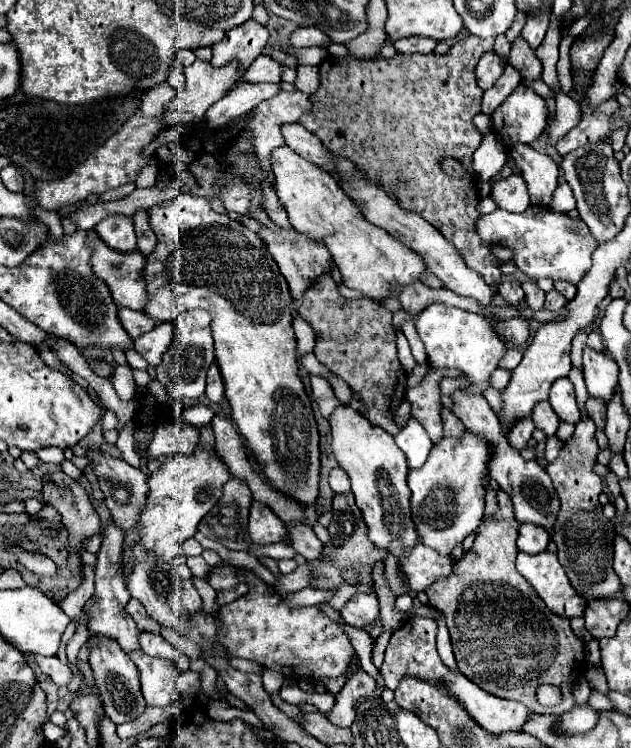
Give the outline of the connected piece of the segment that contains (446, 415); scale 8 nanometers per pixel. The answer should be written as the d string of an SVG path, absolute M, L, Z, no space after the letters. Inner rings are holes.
M443 408L441 416L443 416L443 436L461 438L465 434L465 426L461 424L461 420L453 412L449 412L447 408Z

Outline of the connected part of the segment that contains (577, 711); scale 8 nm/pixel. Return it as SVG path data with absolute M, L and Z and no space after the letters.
M589 704L585 706L575 706L569 712L561 716L561 730L563 732L587 732L595 726L597 722L597 710L593 710Z

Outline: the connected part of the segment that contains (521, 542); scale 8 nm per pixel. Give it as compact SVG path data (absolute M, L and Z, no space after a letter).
M535 524L519 528L517 548L521 552L525 552L525 554L537 554L537 552L547 550L547 544L549 544L549 534L543 528L537 528Z

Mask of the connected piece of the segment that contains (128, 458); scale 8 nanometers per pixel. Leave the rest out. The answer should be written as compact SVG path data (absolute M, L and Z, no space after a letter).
M133 420L119 432L119 440L115 444L121 454L123 454L123 460L131 466L139 466L141 462L141 456L135 452L135 440L133 440Z

